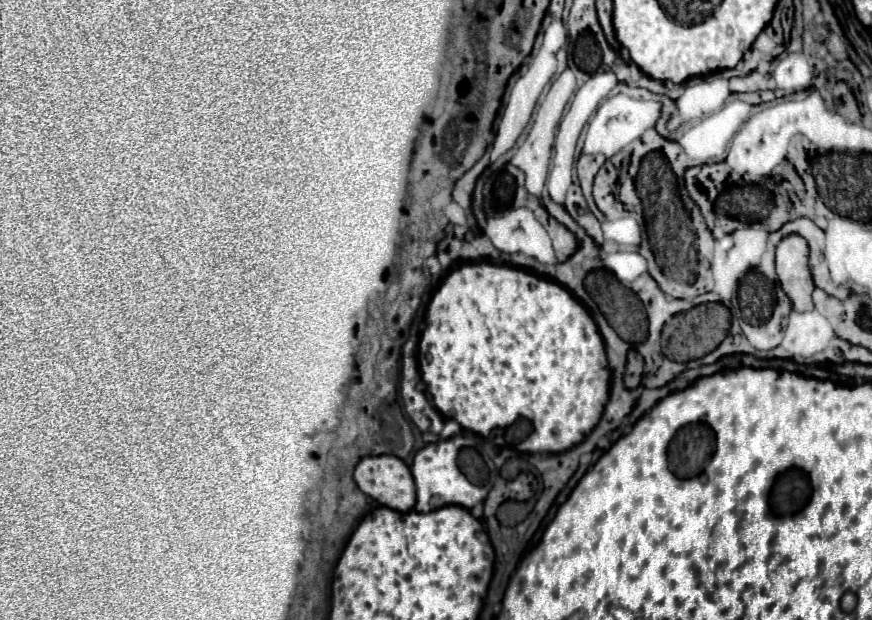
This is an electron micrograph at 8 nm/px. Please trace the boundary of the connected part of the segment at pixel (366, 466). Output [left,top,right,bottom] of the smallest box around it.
[354,456,416,512]

